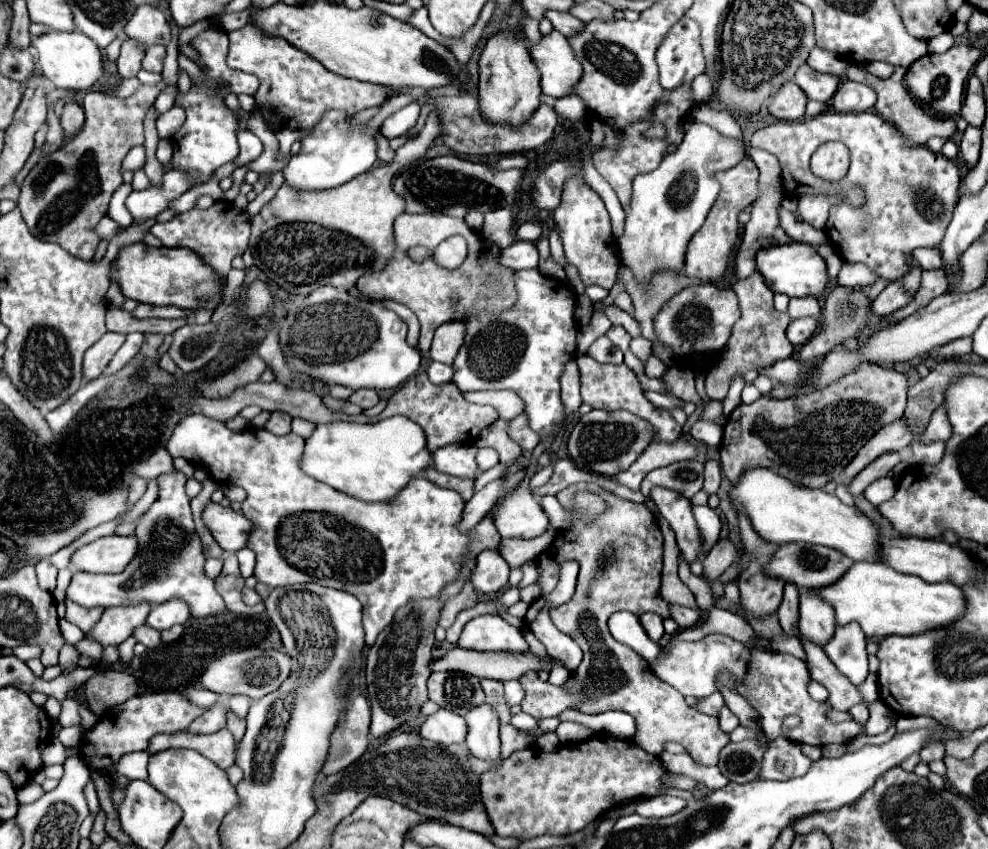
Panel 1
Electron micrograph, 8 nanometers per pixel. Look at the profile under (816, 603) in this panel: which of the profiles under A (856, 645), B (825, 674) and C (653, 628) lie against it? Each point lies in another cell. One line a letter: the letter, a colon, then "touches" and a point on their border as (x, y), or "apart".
A: touches (831, 636)
B: touches (808, 638)
C: apart

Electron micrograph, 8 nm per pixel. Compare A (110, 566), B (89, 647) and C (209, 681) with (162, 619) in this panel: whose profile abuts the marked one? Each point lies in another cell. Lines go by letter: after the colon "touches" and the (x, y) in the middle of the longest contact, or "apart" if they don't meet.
A: apart
B: apart
C: apart

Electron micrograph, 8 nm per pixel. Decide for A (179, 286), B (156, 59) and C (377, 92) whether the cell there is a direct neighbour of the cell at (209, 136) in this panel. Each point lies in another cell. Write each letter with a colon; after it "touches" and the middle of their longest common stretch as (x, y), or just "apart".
A: apart
B: apart
C: touches (239, 69)

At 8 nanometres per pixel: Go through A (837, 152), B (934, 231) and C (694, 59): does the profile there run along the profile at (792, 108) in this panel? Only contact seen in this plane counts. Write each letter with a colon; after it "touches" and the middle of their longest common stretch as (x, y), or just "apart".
A: apart
B: touches (789, 120)
C: apart

